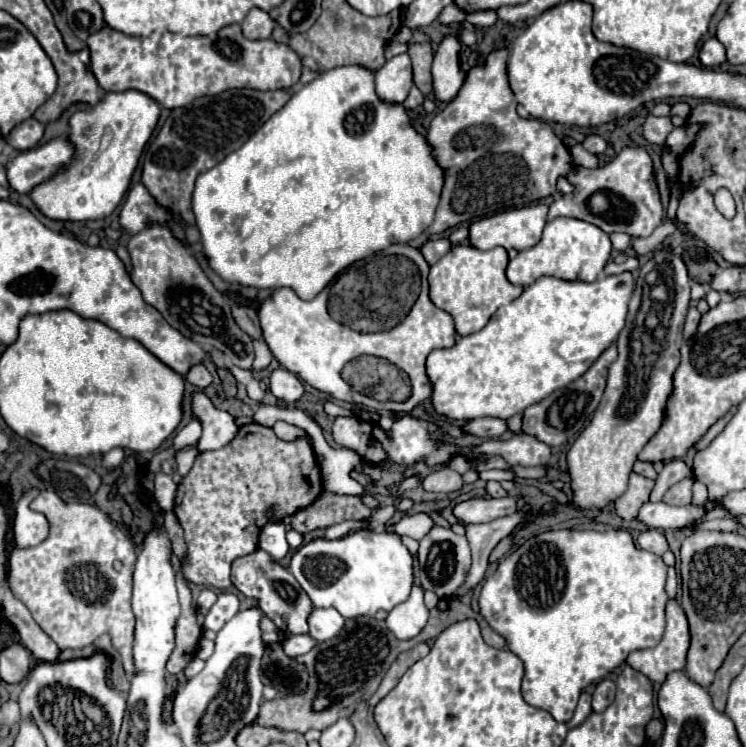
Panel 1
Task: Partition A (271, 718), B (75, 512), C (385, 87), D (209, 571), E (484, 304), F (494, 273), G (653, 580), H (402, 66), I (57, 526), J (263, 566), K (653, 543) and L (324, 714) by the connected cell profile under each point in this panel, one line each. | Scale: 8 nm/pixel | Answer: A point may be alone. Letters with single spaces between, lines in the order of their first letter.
A L
B I
C H
D
E F
G
J
K

